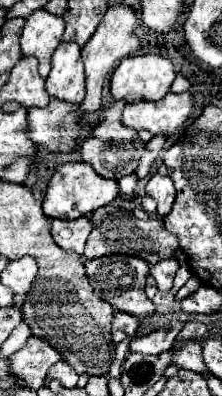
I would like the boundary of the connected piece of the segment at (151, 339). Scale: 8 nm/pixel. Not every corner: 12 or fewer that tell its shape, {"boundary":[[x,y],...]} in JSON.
{"boundary":[[172,321],[130,341],[132,353],[164,353],[174,345],[182,321]]}

